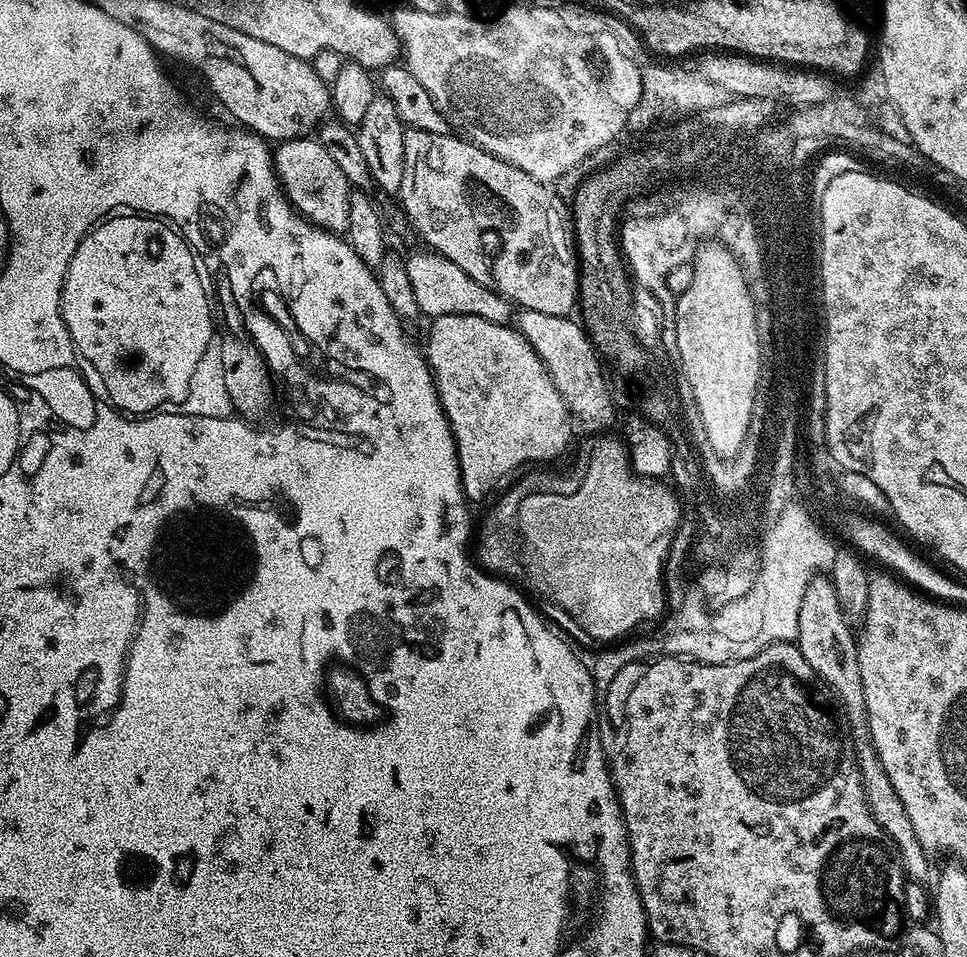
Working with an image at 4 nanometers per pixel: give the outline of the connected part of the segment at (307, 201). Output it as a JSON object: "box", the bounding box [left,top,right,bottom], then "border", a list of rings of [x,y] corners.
{"box":[273,136,352,234],"border":[[[312,136],[285,140],[277,148],[279,149],[275,149],[273,164],[289,203],[316,227],[324,228],[333,234],[345,233],[349,226],[349,194],[352,186],[339,169],[338,162],[327,153],[319,139]]]}

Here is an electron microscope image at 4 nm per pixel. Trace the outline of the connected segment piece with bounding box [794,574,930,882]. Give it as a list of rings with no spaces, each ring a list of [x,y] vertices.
[[[824,574],[817,575],[808,585],[806,594],[802,594],[802,610],[798,612],[798,634],[794,643],[800,649],[802,658],[810,662],[810,670],[814,670],[817,681],[831,693],[835,703],[842,709],[846,727],[856,746],[856,761],[870,814],[874,814],[878,826],[899,852],[900,863],[904,865],[905,873],[913,881],[924,882],[927,881],[930,856],[918,842],[918,834],[914,834],[914,826],[910,826],[910,818],[907,817],[898,794],[894,794],[890,778],[878,762],[878,754],[874,750],[868,729],[866,694],[862,694],[862,674],[858,674],[858,640],[854,630],[852,632],[848,625],[850,620],[840,609],[831,579]]]

